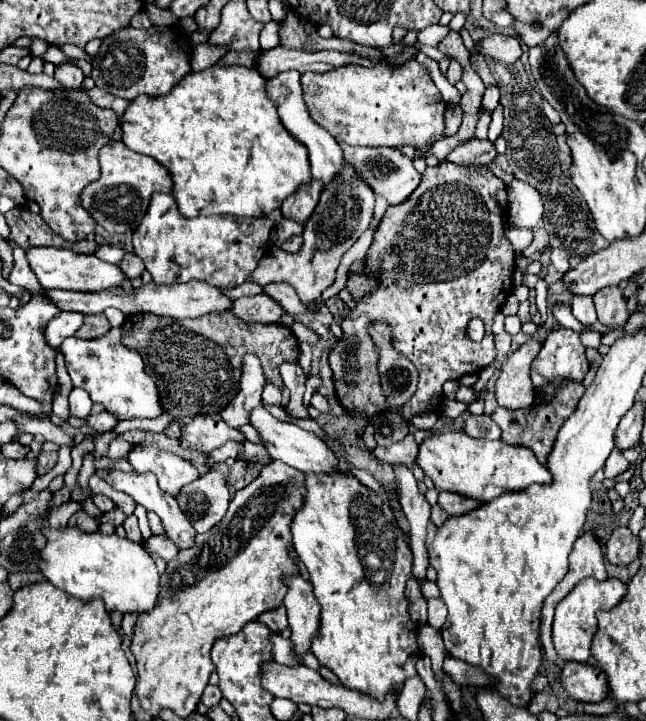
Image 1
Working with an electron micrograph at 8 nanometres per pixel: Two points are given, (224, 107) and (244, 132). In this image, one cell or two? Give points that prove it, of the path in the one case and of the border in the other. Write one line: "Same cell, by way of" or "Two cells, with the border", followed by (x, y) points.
Same cell, by way of (241, 111), (251, 132)

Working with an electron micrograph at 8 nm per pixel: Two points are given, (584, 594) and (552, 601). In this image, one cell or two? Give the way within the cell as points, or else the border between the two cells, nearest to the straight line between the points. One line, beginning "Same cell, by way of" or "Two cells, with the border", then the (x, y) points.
Two cells, with the border (560, 661), (552, 640), (552, 626), (557, 605), (560, 605), (560, 602), (583, 579), (593, 578), (597, 581), (606, 581), (608, 578)

